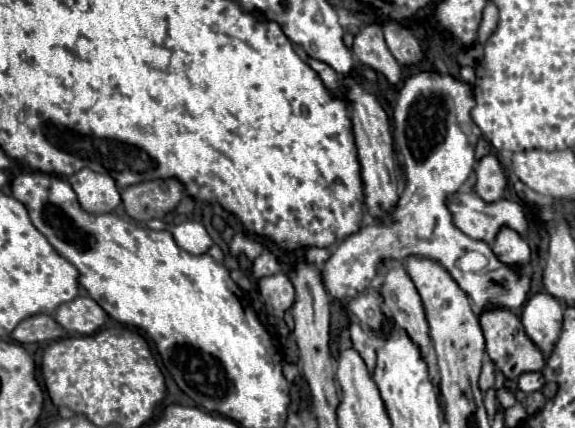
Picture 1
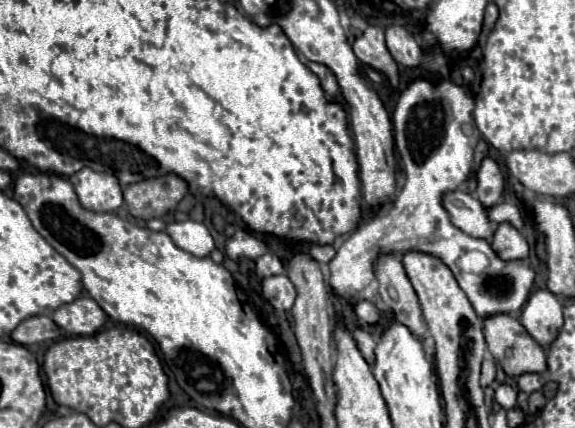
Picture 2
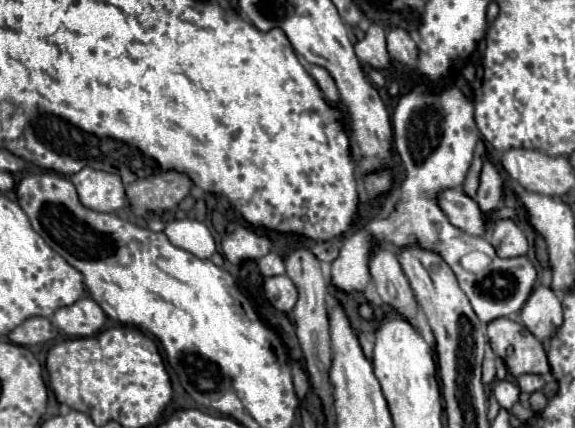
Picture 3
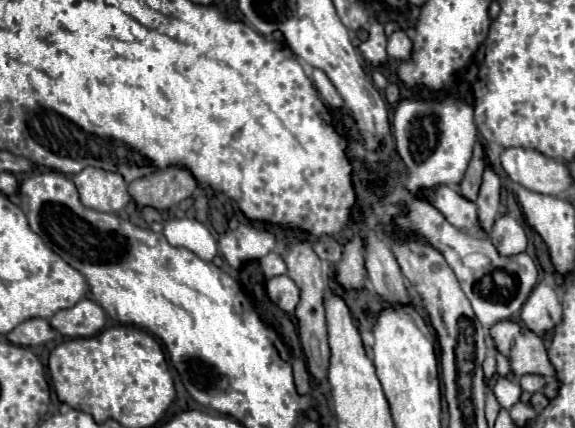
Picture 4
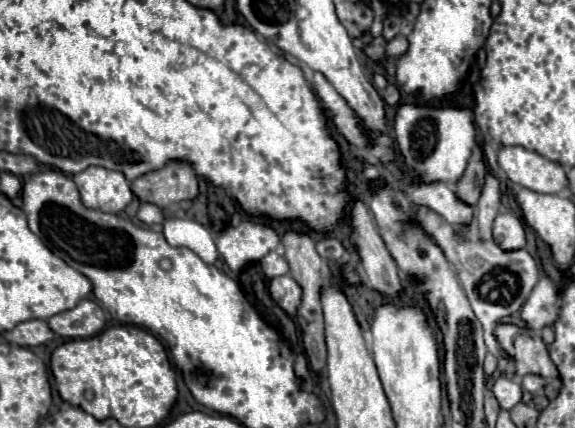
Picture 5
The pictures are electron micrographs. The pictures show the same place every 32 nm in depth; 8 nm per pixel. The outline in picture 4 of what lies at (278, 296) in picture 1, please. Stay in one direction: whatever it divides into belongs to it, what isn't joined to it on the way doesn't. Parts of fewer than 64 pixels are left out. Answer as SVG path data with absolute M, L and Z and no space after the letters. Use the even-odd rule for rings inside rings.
M276 276L276 278L270 278L266 282L266 290L268 290L268 296L270 300L280 308L284 310L286 314L294 316L294 310L300 302L300 290L296 288L296 282L290 278L290 276Z

